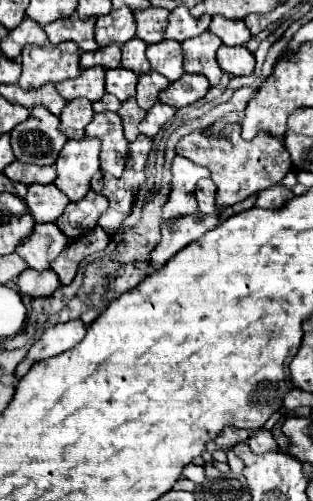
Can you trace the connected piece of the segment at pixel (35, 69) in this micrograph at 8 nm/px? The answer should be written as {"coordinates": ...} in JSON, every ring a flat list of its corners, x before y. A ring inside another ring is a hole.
{"coordinates":[[61,43,61,45,43,45,43,47,25,47,21,53,21,81,19,87,29,91,37,89,45,83,59,83,65,79,73,79,81,75,79,65,81,51,77,45]]}

